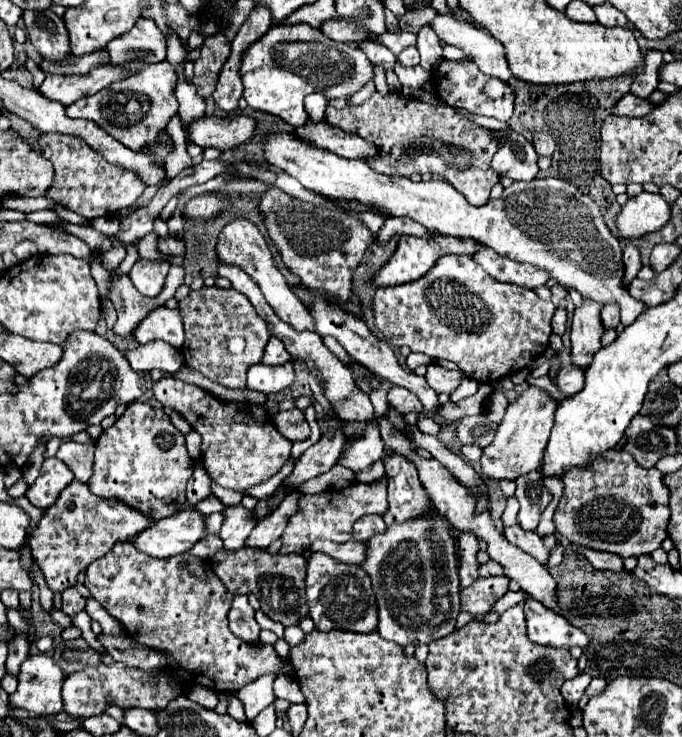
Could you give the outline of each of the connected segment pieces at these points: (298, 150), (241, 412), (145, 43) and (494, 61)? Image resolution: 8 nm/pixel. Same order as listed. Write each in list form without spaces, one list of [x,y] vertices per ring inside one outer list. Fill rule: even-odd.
[[[271,133],[265,141],[265,161],[287,171],[303,187],[319,195],[385,209],[393,217],[411,217],[431,233],[475,239],[495,249],[499,255],[545,269],[553,281],[567,289],[577,289],[585,299],[601,305],[607,305],[609,301],[619,303],[621,323],[625,327],[645,309],[643,301],[631,297],[625,285],[621,241],[605,225],[595,201],[569,181],[555,177],[515,181],[511,187],[505,187],[499,199],[489,199],[485,205],[473,207],[447,181],[411,181],[399,175],[389,177],[373,171],[365,161],[347,161],[325,149],[299,143],[289,133]]]
[[[171,377],[161,379],[153,385],[155,399],[177,413],[181,413],[187,423],[203,437],[201,441],[201,459],[211,475],[211,479],[239,493],[259,485],[281,471],[291,453],[291,441],[285,439],[269,419],[267,411],[253,403],[231,403],[213,397],[197,385],[175,381]]]
[[[141,19],[123,37],[113,39],[105,47],[111,55],[111,63],[141,63],[151,65],[165,61],[167,39],[157,29],[155,21]]]
[[[437,15],[431,25],[443,43],[459,47],[485,75],[501,81],[509,81],[513,77],[513,73],[509,73],[509,63],[501,41],[483,29],[447,15]]]

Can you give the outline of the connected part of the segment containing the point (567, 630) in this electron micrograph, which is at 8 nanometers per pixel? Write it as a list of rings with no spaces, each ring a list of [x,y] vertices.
[[[529,599],[523,605],[523,611],[527,617],[529,639],[537,645],[569,651],[573,647],[585,647],[589,643],[589,637],[581,629],[569,625],[565,617],[545,609],[545,605],[535,599]]]

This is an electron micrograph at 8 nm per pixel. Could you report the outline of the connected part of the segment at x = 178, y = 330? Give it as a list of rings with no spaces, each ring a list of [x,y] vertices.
[[[157,307],[151,311],[145,321],[139,323],[135,329],[135,339],[139,343],[149,343],[153,339],[163,339],[173,347],[183,345],[183,325],[181,325],[181,315],[177,309],[167,309],[167,307]]]

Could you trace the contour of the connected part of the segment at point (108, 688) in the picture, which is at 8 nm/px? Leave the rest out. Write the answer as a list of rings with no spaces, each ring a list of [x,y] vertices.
[[[113,663],[109,665],[99,665],[99,667],[89,667],[89,669],[81,669],[77,673],[67,675],[65,685],[63,685],[63,703],[65,703],[65,711],[73,717],[93,717],[105,711],[105,703],[111,699],[115,701],[121,709],[127,707],[143,707],[143,709],[163,709],[171,699],[179,697],[181,691],[167,685],[167,681],[161,681],[159,685],[151,685],[149,677],[155,671],[143,673],[139,669],[131,669],[125,667],[123,663]]]

